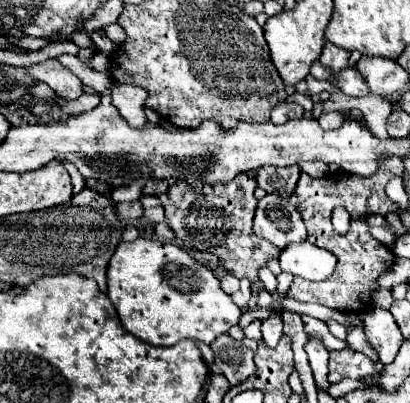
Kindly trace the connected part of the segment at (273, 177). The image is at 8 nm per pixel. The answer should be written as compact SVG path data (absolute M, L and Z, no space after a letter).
M263 166L259 170L259 178L257 184L259 188L263 188L267 194L279 194L283 198L291 196L295 186L297 186L297 178L299 178L301 170L299 166L287 166L287 168L275 168L275 166Z

